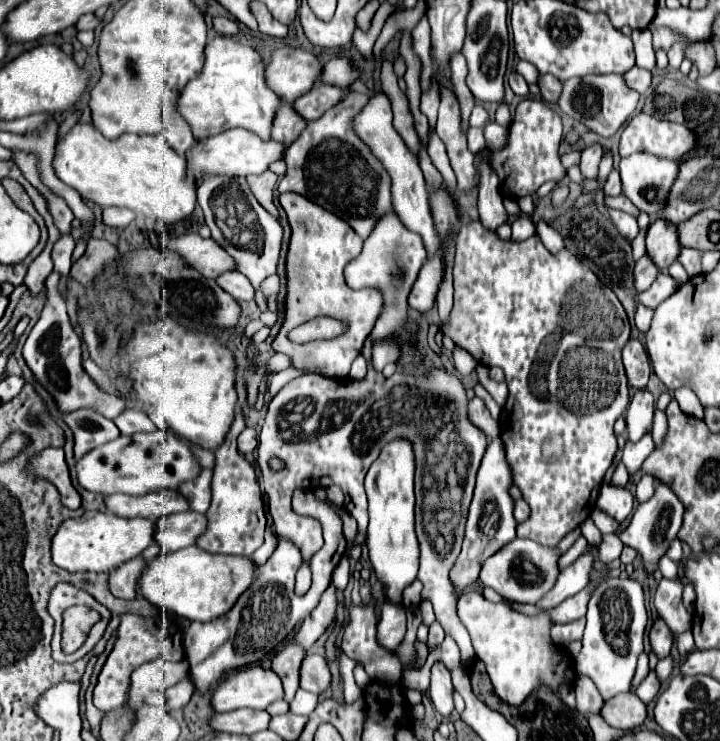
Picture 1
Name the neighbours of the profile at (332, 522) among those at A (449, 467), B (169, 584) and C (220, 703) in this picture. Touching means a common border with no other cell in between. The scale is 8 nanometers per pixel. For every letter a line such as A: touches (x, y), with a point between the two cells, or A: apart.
A: touches (310, 516)
B: touches (231, 606)
C: touches (225, 674)

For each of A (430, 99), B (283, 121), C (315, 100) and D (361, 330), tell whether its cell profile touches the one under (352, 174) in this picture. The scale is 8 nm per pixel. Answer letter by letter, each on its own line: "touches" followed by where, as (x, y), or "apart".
A: apart
B: touches (298, 135)
C: touches (325, 112)
D: touches (326, 210)

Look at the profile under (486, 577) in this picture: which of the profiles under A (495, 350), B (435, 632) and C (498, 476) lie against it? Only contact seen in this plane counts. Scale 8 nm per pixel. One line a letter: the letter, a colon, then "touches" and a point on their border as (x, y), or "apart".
A: touches (536, 541)
B: apart
C: touches (492, 554)

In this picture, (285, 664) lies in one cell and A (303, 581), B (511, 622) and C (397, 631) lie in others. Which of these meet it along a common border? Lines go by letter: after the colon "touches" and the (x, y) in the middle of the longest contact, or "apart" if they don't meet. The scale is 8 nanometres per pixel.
A: apart
B: apart
C: apart

